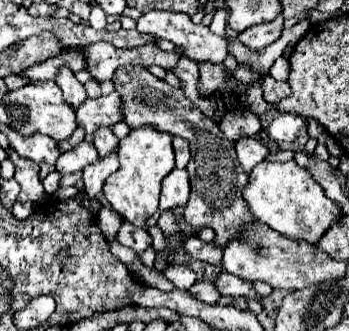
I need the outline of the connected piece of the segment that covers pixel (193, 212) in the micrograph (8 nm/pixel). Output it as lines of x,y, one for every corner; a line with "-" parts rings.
120,67
114,73
114,85
120,95
122,121
130,129
154,125
156,129
184,137
190,143
192,157
186,169
190,173
192,191
190,201
184,207
184,219
194,229
212,227
216,231
216,245
228,243
250,219
254,219
242,199
242,189
248,183
248,173
242,171
236,159
234,143
226,139
216,121
204,117
204,113
186,99
182,89
170,87
164,79
154,77
144,67

